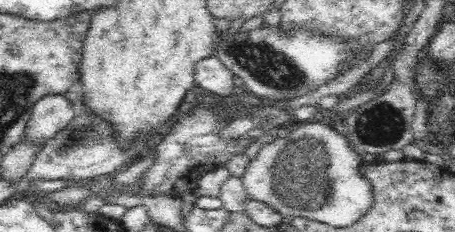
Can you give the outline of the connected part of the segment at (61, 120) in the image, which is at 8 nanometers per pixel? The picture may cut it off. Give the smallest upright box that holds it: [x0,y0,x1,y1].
[24,93,74,146]

